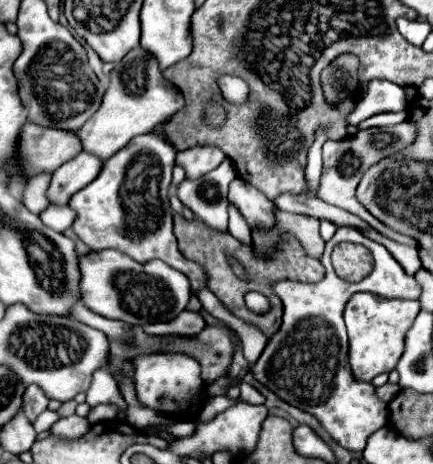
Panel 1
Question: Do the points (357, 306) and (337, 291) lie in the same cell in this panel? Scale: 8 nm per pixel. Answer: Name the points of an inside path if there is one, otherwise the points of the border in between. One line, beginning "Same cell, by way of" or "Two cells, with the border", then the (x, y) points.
Two cells, with the border (349, 345), (343, 312), (352, 295), (355, 295), (357, 292), (373, 292), (373, 294), (380, 295), (380, 297), (385, 297), (386, 299), (396, 299)

